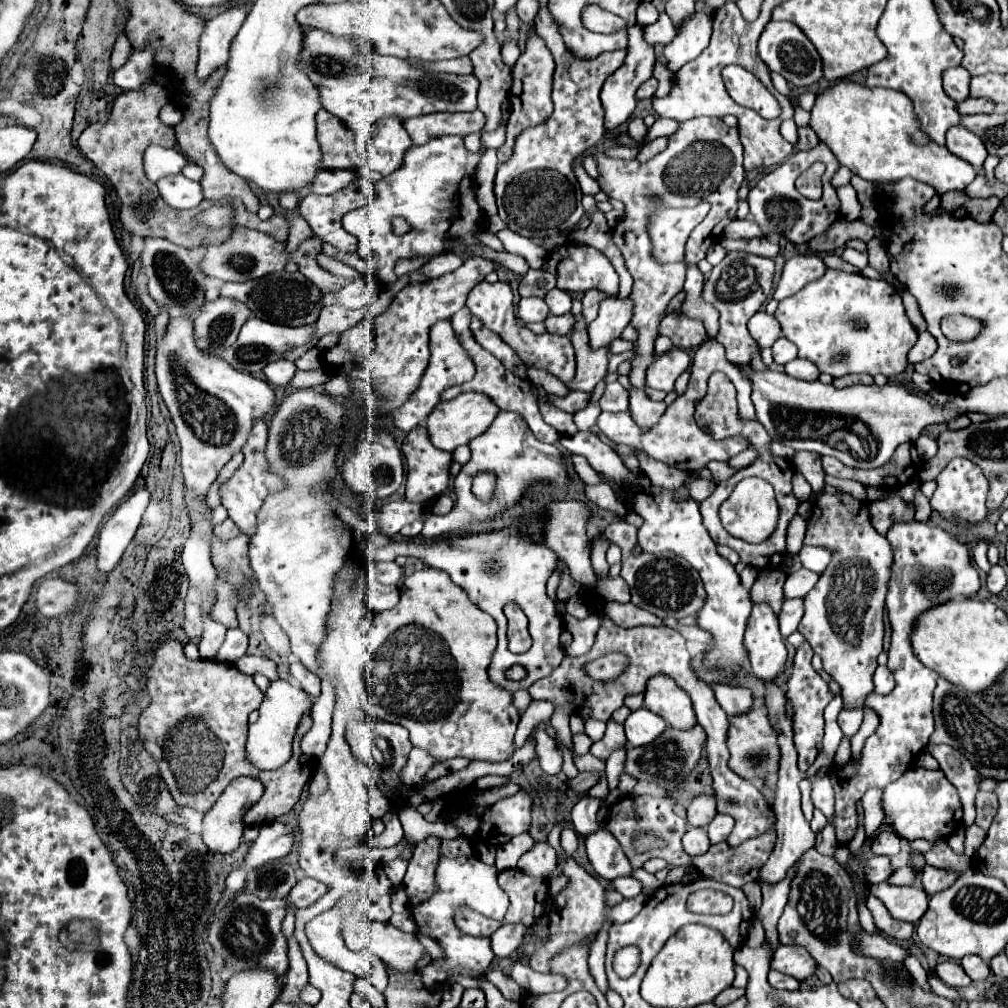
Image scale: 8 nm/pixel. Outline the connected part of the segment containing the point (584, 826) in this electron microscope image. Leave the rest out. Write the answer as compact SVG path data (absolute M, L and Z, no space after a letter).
M585 795L581 797L573 811L571 811L571 817L573 817L573 825L575 825L575 831L581 835L581 837L587 837L591 831L597 829L597 821L595 821L595 815L599 811L599 807L603 803L609 803L613 801L611 797L605 797L605 799L597 799L597 797L591 797L591 795Z

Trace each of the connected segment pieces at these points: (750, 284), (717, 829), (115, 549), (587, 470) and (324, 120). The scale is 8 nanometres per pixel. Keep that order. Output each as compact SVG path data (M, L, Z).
M727 251L725 259L711 269L711 275L703 287L703 299L719 311L717 341L725 347L731 363L749 363L757 351L753 337L747 331L747 321L761 309L773 287L775 263L773 259L751 255L745 251Z
M717 815L717 817L709 823L709 827L707 827L711 845L717 845L717 843L721 843L721 841L727 841L727 837L729 837L731 831L733 831L733 823L735 823L733 817L729 817L729 815Z
M145 489L135 491L127 501L123 501L97 535L97 569L109 573L125 553L131 543L143 511L149 503L149 493Z
M571 455L571 463L573 463L573 469L575 469L575 473L583 479L583 483L601 483L599 481L599 475L597 473L593 473L591 471L591 467L587 465L587 461L583 459L583 457L577 457L577 455Z
M321 109L317 121L317 143L321 147L321 169L355 169L357 151L353 133L331 113Z

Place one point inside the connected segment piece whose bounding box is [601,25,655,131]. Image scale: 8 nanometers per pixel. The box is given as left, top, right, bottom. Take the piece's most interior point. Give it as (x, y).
(618, 94)

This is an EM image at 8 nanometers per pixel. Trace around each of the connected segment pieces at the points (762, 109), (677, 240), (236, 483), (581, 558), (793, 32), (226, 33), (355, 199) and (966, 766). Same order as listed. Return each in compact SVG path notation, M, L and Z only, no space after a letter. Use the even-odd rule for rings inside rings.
M732 64L727 65L721 75L727 93L735 103L757 111L765 119L775 119L777 115L781 115L779 101L761 85L761 81L751 71Z
M657 199L655 211L649 215L649 239L653 247L653 257L659 263L683 261L685 241L689 233L703 221L710 204L701 201L697 207L667 207Z
M257 421L255 427L251 429L251 435L249 435L245 447L243 447L245 461L235 471L235 475L231 475L231 479L227 479L227 483L223 483L223 487L221 487L221 505L227 509L229 519L247 537L255 535L257 513L259 513L263 501L267 499L267 495L273 495L275 491L281 491L285 487L283 479L279 479L279 475L271 473L271 467L269 467L269 463L265 459L265 443L267 443L267 425L263 421Z
M553 501L549 507L549 523L545 529L545 545L553 549L561 561L569 565L569 573L577 583L591 585L597 581L597 575L591 567L591 545L585 533L585 523L589 519L589 509L581 501Z
M769 21L765 31L759 37L757 49L759 49L759 57L763 59L763 63L771 71L783 75L795 87L813 85L815 81L819 81L823 77L821 57L819 57L817 49L813 47L813 43L805 37L805 33L795 23L789 23L789 21Z
M237 5L205 23L199 43L197 79L205 81L213 71L229 61L229 45L245 21L245 7Z
M357 177L351 185L343 187L343 191L337 191L337 193L331 193L331 195L307 195L299 201L299 213L305 217L305 221L309 223L309 227L313 229L313 233L323 241L323 243L331 243L335 245L337 249L343 249L343 251L351 251L355 253L355 237L349 235L343 225L341 225L341 219L347 211L353 211L353 209L359 209L359 207L365 207L371 199L375 197L375 189L373 189L373 183L369 177Z
M933 745L927 747L927 751L939 761L939 767L943 769L945 777L957 787L961 803L963 803L963 822L967 827L975 823L975 795L979 793L979 783L983 777L971 763L967 763L965 755L959 755L951 745Z

